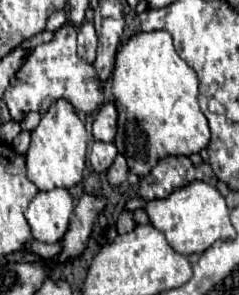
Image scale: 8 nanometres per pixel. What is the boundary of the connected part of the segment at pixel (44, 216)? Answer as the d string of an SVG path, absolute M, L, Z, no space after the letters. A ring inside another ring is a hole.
M65 188L39 192L25 210L25 218L31 226L33 238L47 244L61 240L67 232L73 208L73 198Z

